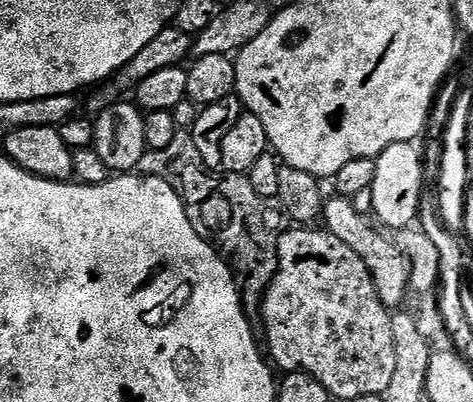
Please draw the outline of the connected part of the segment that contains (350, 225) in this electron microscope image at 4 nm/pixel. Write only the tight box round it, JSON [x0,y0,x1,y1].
[324,199,413,309]

